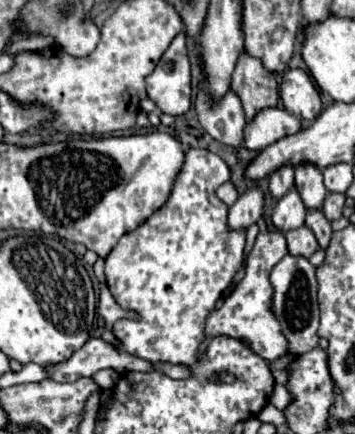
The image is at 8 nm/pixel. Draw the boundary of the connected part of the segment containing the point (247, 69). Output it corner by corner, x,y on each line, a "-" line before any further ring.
241,54
231,78
231,90
241,98
245,118
251,122
267,106
277,106
279,88
273,72
265,70
261,60

